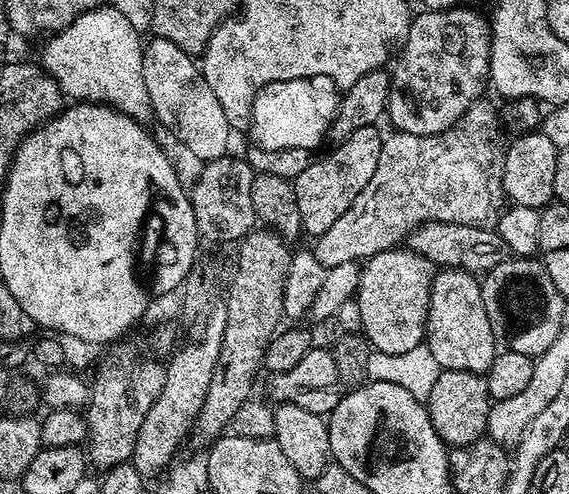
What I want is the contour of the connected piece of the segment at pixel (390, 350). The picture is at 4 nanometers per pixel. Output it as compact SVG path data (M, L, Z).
M408 247L385 248L364 262L358 276L355 302L360 310L362 332L376 352L401 355L424 340L436 272L429 258Z

